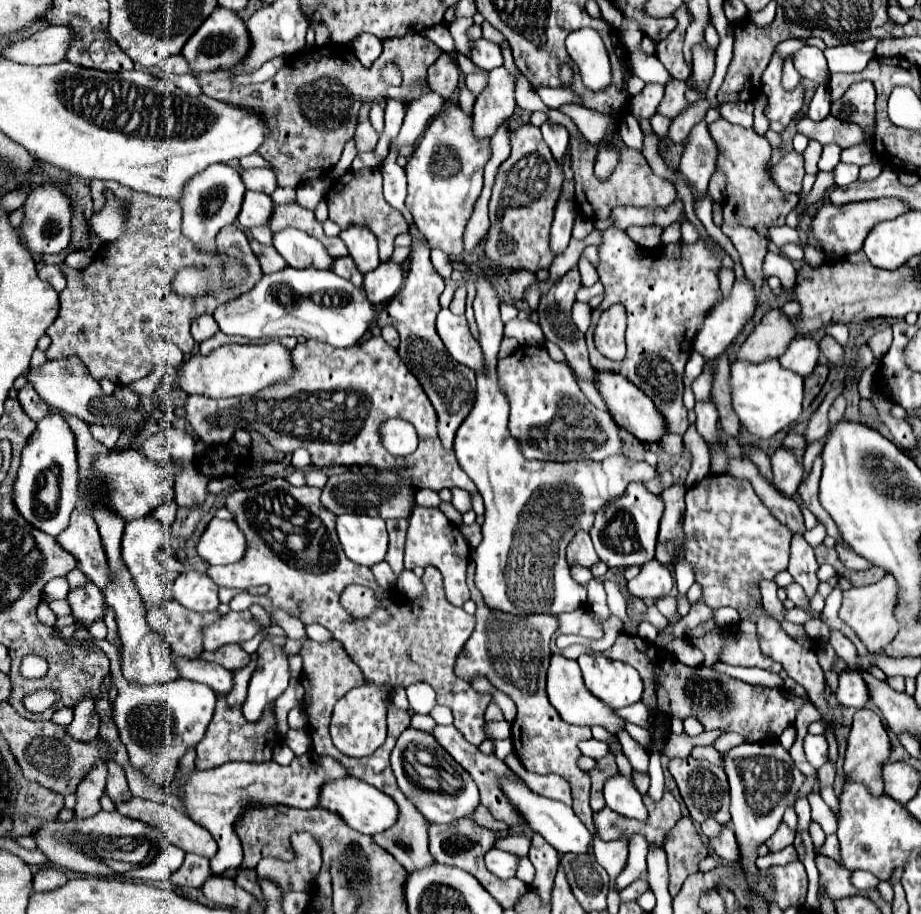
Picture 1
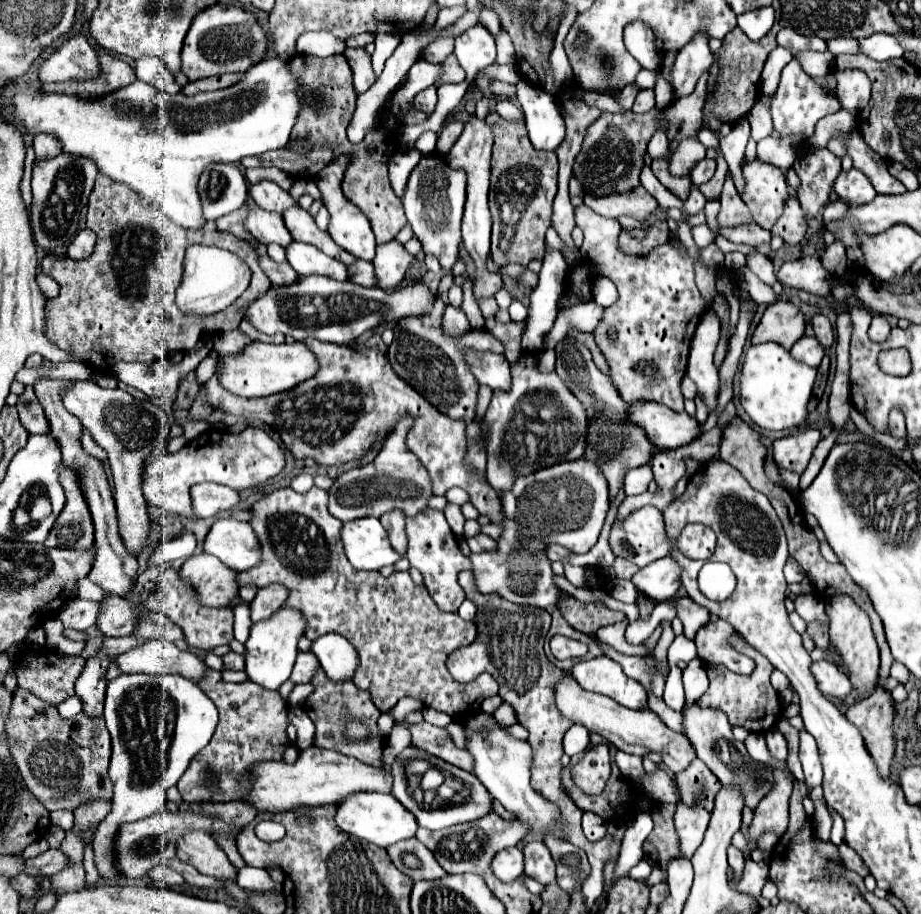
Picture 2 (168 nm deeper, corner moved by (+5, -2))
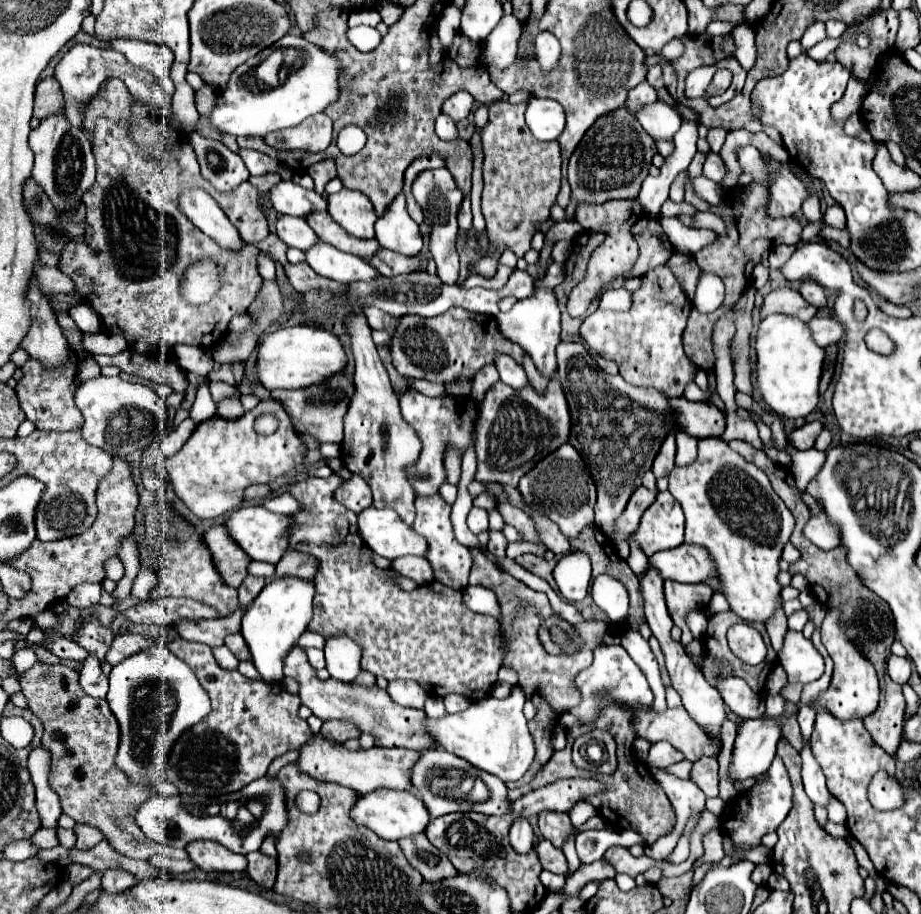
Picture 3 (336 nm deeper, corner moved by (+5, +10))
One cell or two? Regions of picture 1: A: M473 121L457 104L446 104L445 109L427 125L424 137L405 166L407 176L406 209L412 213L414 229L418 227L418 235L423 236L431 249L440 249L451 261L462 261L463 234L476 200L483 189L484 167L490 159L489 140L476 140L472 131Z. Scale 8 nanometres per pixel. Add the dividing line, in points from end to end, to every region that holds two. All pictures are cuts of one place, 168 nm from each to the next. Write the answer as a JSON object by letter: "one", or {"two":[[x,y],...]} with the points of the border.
{"A":"one"}

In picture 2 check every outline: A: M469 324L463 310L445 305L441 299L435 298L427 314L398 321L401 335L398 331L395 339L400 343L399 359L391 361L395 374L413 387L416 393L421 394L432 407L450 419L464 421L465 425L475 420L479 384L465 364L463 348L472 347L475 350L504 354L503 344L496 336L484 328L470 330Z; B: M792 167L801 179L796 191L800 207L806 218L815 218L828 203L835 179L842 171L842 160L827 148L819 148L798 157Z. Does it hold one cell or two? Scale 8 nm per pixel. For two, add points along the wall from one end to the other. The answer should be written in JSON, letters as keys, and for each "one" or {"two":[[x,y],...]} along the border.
{"A":{"two":[[446,305],[441,315],[441,329],[454,338],[470,330]]},"B":"one"}

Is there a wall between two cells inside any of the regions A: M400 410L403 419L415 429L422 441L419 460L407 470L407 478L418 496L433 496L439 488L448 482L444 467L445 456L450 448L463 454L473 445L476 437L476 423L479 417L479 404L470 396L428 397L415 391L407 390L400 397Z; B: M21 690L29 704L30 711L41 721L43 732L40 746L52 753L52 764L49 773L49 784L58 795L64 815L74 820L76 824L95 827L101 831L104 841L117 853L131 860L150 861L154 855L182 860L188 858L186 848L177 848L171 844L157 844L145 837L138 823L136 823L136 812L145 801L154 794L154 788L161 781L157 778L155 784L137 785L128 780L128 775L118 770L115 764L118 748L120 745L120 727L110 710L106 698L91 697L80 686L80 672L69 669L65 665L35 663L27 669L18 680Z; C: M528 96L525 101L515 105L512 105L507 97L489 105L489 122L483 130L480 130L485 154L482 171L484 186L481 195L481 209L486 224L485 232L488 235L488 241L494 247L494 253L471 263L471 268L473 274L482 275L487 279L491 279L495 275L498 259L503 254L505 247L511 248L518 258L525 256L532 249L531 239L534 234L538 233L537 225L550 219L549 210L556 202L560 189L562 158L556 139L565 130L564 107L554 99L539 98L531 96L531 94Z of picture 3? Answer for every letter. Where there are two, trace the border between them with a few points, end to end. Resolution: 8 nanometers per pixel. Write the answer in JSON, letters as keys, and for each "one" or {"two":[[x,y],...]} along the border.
{"A":"one","B":"one","C":{"two":[[532,96],[528,100],[523,114],[530,132],[541,140],[555,140]]}}

